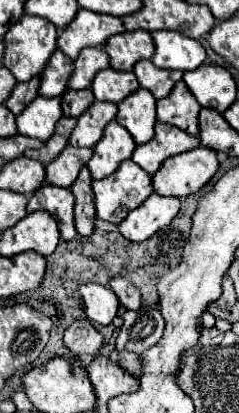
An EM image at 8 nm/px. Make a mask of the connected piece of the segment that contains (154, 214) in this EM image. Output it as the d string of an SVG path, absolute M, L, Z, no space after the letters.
M151 194L139 208L135 208L123 224L119 224L119 232L131 242L143 242L151 238L157 230L165 228L179 212L179 198L165 198L159 194Z

